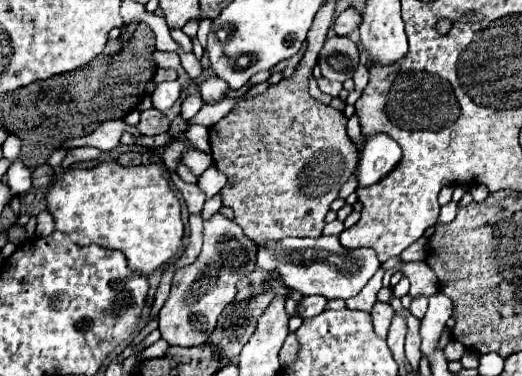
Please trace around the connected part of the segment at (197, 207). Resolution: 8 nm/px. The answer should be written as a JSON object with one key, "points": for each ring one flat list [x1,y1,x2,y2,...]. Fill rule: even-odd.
{"points":[[170,173,172,177,172,183,178,187,178,191,182,193,186,205,188,205,188,211,190,213,200,213,202,211,202,205,206,201,206,195,200,191,200,187,196,183,186,183,182,181,176,173]]}

